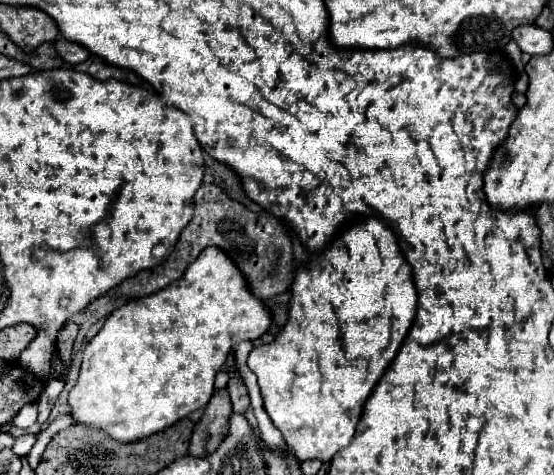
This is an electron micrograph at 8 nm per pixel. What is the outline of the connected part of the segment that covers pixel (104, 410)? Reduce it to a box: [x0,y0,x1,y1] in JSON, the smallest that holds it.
[68,247,270,443]

